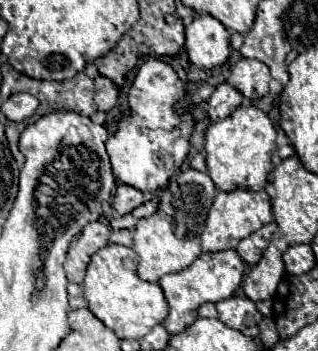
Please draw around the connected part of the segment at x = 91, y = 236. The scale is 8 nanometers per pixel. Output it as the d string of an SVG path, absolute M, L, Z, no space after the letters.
M89 222L81 234L73 240L73 244L69 246L67 252L67 260L65 260L65 274L69 282L81 284L85 278L85 270L87 264L91 260L91 256L109 244L109 226L103 222Z

